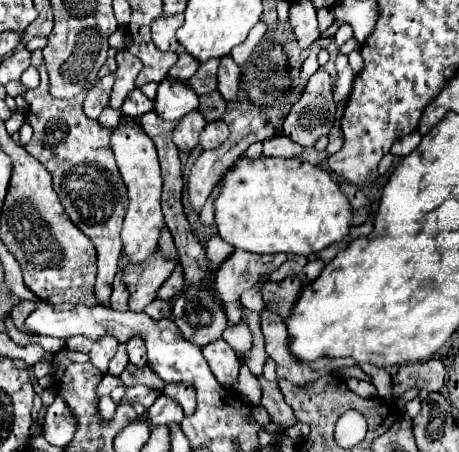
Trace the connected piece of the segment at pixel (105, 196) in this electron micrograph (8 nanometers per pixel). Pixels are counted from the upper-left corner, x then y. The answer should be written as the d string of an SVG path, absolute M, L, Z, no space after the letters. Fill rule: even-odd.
M35 50L31 54L31 66L39 71L40 84L37 88L24 92L24 98L28 102L26 122L34 130L34 136L26 144L26 150L52 174L54 192L58 194L62 208L66 210L70 220L92 240L98 252L96 298L104 306L108 306L118 258L122 254L120 228L128 204L126 188L110 148L110 130L84 116L82 105L87 92L80 92L80 96L69 101L52 98L42 51ZM35 111L41 114L41 118L30 118L30 112Z

